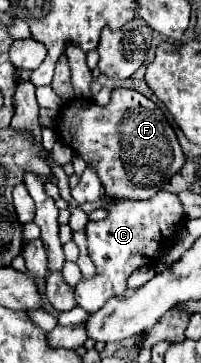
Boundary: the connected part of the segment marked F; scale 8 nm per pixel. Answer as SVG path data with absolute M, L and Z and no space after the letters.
M114 88L106 106L74 98L60 108L58 136L96 170L102 188L112 198L152 198L184 164L182 148L164 112L144 94Z

